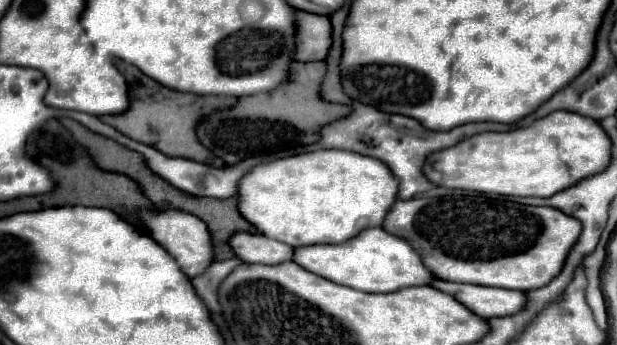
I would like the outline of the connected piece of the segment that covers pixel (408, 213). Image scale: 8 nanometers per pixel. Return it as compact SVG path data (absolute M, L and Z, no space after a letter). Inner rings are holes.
M455 190L453 194L441 198L397 200L383 222L383 230L389 230L389 234L397 234L399 238L413 242L413 246L421 250L425 266L429 266L429 270L433 270L433 274L437 274L437 278L441 280L527 292L547 286L561 272L583 228L577 218L567 216L557 208L523 206L505 196Z

